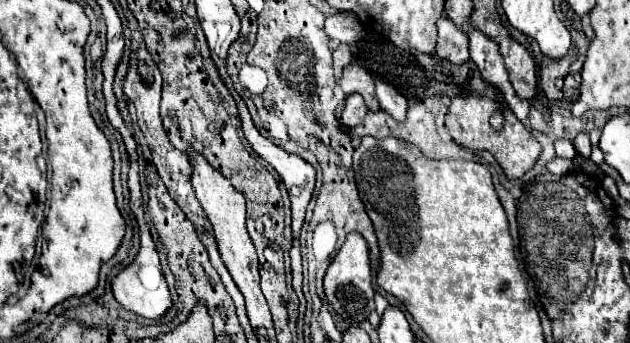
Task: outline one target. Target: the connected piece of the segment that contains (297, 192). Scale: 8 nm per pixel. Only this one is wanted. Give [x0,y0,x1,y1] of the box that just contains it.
[237,98,315,280]

